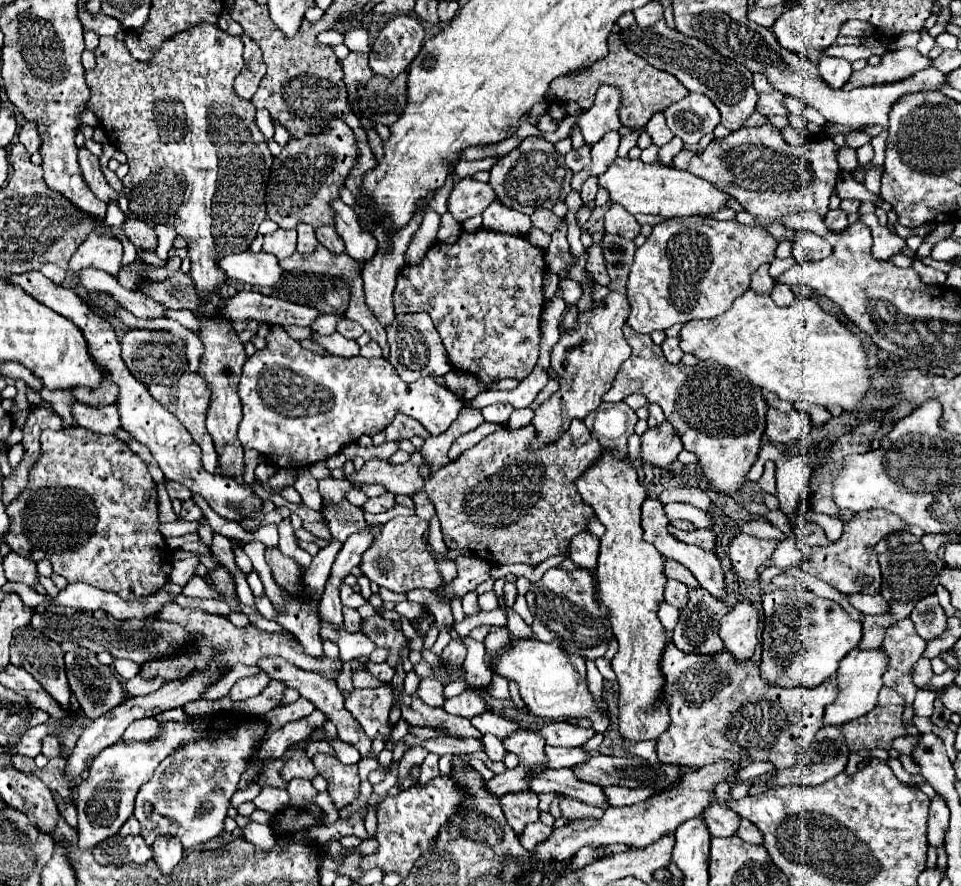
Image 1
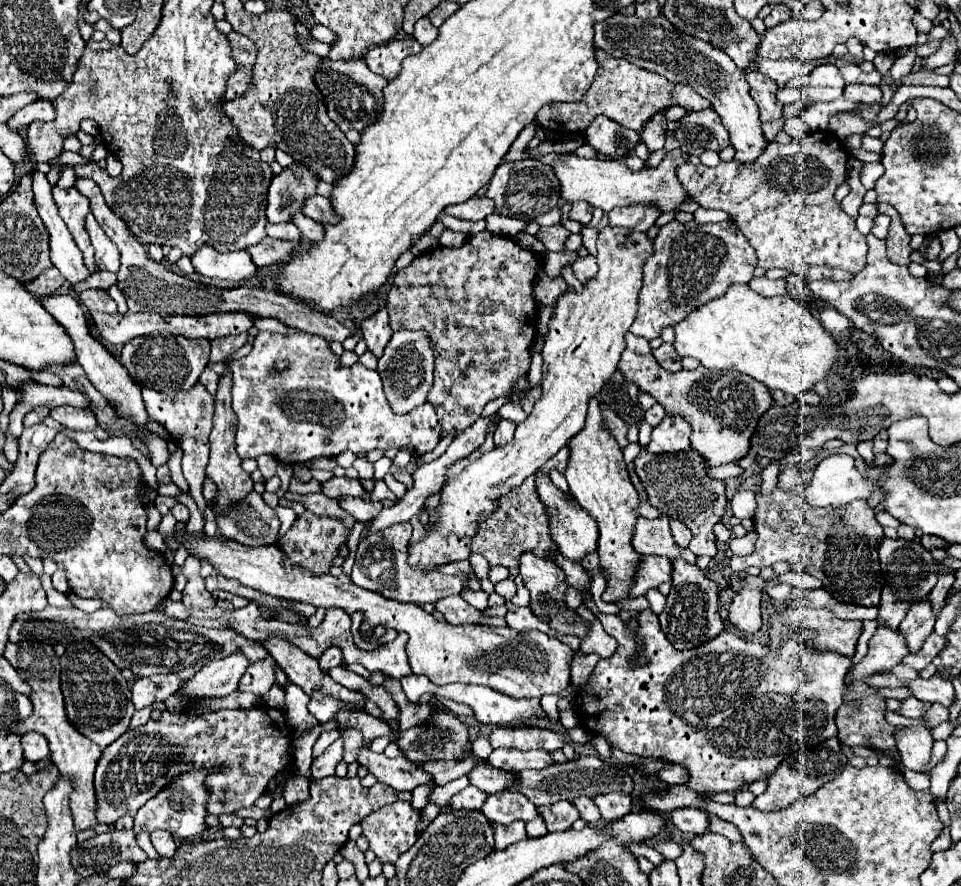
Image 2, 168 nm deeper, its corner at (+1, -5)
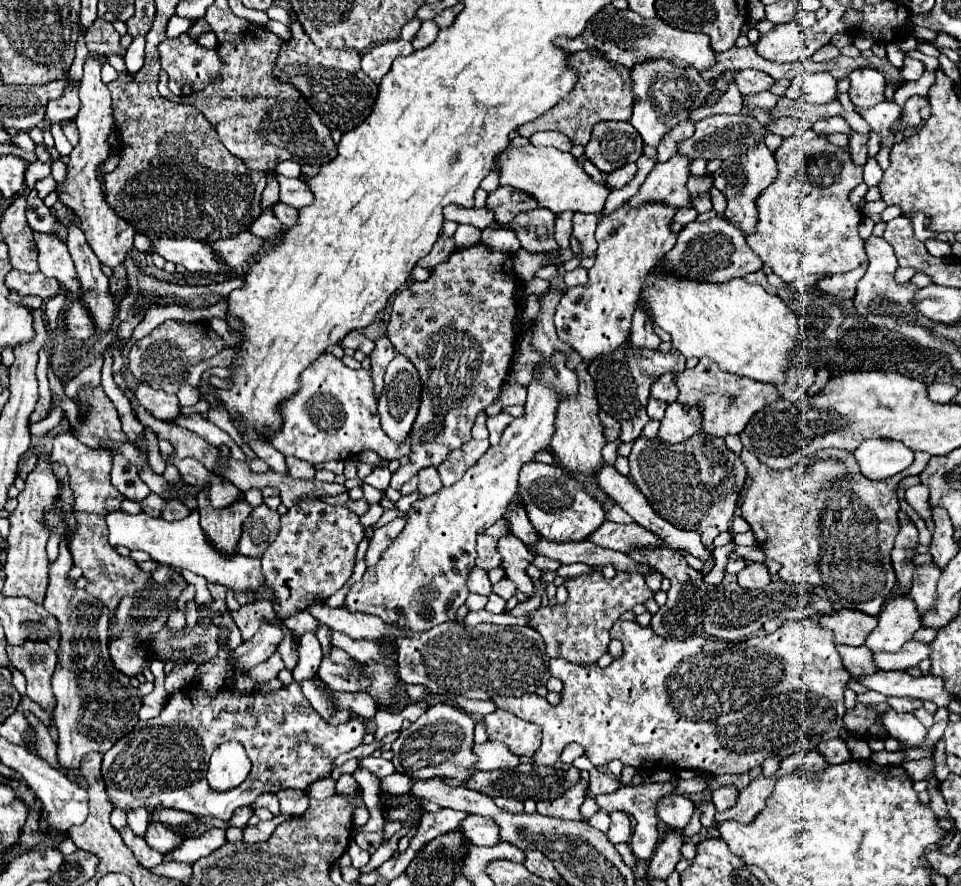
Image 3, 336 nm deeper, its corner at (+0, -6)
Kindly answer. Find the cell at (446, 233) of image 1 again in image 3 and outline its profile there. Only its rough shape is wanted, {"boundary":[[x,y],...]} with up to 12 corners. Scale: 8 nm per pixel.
{"boundary":[[459,226],[455,232],[457,248],[481,242],[481,230]]}

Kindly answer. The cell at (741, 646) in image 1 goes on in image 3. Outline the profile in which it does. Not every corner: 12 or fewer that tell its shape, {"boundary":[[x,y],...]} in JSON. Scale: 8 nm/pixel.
{"boundary":[[747,564],[737,574],[743,588],[763,588],[771,582],[765,564]]}

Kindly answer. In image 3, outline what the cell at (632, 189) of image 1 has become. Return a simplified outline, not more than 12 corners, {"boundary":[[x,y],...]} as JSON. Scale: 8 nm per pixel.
{"boundary":[[509,146],[499,186],[541,208],[601,212],[609,188],[571,152]]}

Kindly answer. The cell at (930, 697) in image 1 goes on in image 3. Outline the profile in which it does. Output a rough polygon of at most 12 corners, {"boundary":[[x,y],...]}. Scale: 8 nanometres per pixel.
{"boundary":[[887,698],[887,704],[897,712],[913,712],[923,706],[913,698]]}

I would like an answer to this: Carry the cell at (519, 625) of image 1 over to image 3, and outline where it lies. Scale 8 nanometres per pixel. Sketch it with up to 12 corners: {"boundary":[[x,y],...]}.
{"boundary":[[489,594],[485,610],[505,612],[505,600]]}

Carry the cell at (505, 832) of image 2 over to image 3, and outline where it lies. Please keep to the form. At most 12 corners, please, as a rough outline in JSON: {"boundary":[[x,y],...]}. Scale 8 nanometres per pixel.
{"boundary":[[467,816],[459,832],[477,846],[495,846],[499,826],[487,816]]}

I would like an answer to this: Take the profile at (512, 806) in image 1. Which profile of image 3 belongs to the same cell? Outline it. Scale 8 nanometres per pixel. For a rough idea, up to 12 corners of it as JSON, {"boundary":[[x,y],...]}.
{"boundary":[[497,798],[495,804],[507,812],[523,812],[515,798]]}

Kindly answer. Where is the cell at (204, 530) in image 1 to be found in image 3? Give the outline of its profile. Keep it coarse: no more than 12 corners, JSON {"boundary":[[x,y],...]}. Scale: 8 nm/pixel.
{"boundary":[[147,384],[135,390],[139,404],[159,420],[181,416],[175,394]]}

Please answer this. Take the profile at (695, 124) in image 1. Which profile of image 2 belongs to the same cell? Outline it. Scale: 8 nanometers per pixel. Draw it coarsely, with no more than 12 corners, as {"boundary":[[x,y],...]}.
{"boundary":[[714,109],[690,111],[676,139],[688,155],[724,149],[728,131]]}

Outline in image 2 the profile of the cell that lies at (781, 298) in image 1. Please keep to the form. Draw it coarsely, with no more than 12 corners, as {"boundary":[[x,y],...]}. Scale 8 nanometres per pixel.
{"boundary":[[754,277],[748,283],[762,297],[788,295],[784,279]]}

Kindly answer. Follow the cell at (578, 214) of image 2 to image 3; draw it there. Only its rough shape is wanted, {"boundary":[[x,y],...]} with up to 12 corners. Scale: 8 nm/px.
{"boundary":[[595,214],[573,216],[573,238],[581,256],[595,256]]}

